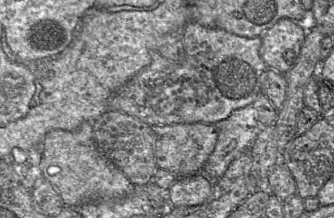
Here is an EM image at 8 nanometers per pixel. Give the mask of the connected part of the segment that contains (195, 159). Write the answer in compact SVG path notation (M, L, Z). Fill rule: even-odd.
M178 123L151 127L155 135L154 156L157 168L169 171L177 178L201 172L218 137L214 124Z

